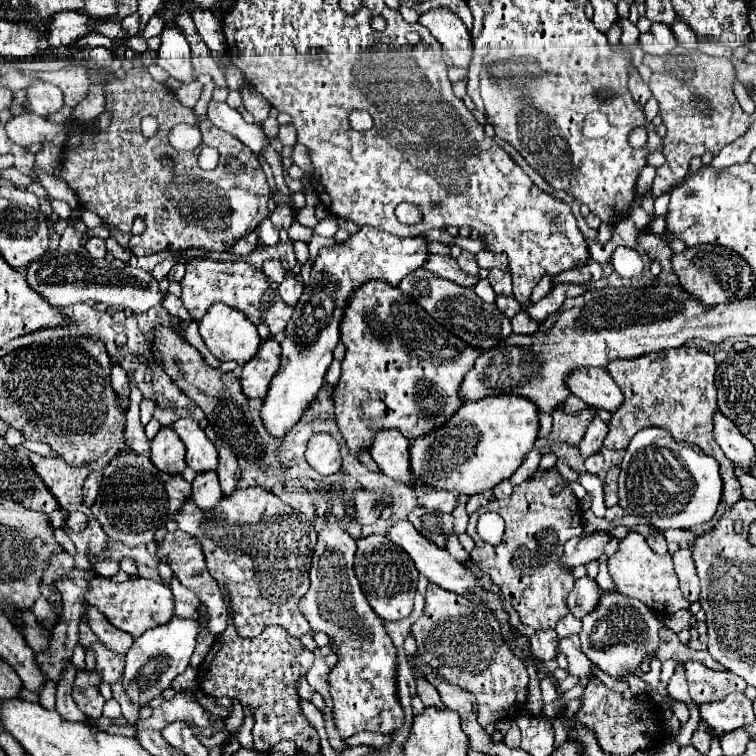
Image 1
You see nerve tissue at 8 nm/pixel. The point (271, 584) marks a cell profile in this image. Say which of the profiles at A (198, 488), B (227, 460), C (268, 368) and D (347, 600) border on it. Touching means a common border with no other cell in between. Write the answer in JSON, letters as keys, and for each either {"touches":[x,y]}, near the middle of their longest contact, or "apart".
{"A":{"touches":[204,510]},"B":{"touches":[230,494]},"C":"apart","D":{"touches":[309,585]}}

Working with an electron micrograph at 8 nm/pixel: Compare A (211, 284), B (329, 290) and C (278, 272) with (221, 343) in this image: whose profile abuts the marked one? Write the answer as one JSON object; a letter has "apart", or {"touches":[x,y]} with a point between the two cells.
{"A":{"touches":[232,307]},"B":"apart","C":"apart"}

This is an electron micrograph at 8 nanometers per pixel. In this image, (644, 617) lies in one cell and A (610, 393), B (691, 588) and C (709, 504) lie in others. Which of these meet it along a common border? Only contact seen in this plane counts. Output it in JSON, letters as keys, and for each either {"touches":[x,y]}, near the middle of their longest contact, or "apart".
{"A":"apart","B":"apart","C":"apart"}

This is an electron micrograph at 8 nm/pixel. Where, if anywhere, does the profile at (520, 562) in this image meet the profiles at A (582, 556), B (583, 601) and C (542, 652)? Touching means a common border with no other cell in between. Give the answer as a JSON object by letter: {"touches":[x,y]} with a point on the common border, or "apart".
{"A":{"touches":[563,552]},"B":{"touches":[567,597]},"C":{"touches":[545,629]}}

